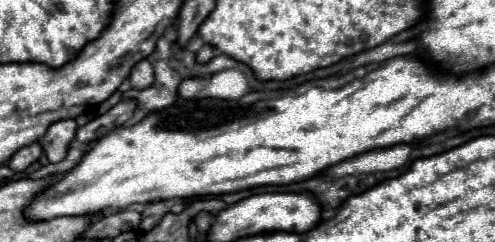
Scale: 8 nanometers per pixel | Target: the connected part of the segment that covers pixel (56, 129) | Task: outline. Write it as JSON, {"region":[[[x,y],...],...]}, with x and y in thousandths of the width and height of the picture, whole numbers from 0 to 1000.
{"region":[[[125,492],[97,525],[97,550],[81,574],[81,591],[101,674],[117,674],[133,649],[133,599],[149,574],[154,525],[158,517],[149,492]]]}

